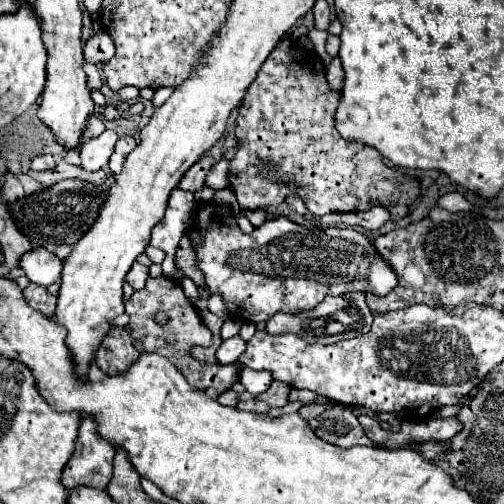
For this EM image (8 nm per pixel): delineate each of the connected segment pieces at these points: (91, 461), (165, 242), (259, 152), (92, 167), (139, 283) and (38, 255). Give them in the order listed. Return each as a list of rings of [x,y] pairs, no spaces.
[[[84,415],[82,425],[78,429],[76,451],[62,469],[62,485],[66,489],[78,485],[106,489],[112,477],[114,453],[114,445],[108,439],[100,437],[98,423],[90,415]]]
[[[176,187],[170,193],[164,219],[160,223],[156,223],[152,229],[150,245],[154,245],[166,253],[166,259],[162,261],[162,269],[164,269],[166,277],[172,275],[174,279],[180,281],[178,269],[174,265],[174,251],[176,251],[178,241],[182,239],[184,231],[188,231],[188,227],[194,223],[196,209],[198,209],[198,201],[196,201],[194,193],[182,191]]]
[[[282,39],[264,61],[254,83],[248,87],[236,119],[236,137],[240,149],[230,161],[228,173],[230,187],[238,197],[240,213],[280,205],[290,193],[296,193],[306,205],[310,205],[310,209],[322,207],[322,215],[334,211],[368,211],[374,205],[382,205],[392,213],[392,221],[402,219],[408,213],[410,203],[420,195],[418,181],[410,175],[404,175],[402,169],[392,167],[374,147],[360,141],[344,141],[340,137],[334,119],[340,103],[340,93],[328,87],[324,71],[326,67],[320,57],[296,49],[290,39]]]
[[[104,131],[100,137],[86,141],[80,147],[80,151],[78,151],[80,153],[80,161],[82,161],[80,167],[84,171],[98,171],[98,169],[102,169],[108,163],[110,155],[114,153],[116,141],[118,141],[116,131]]]
[[[134,263],[132,269],[130,269],[128,275],[126,275],[126,281],[128,281],[134,289],[142,289],[144,283],[146,283],[146,279],[148,279],[148,267],[144,267],[144,265],[140,265],[140,263]]]
[[[36,247],[30,253],[26,253],[20,261],[20,267],[32,283],[44,287],[56,283],[62,273],[62,261],[44,247]]]

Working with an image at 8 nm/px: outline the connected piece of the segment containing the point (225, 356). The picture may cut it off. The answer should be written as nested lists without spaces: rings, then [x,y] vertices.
[[[234,335],[234,337],[222,341],[220,349],[216,351],[216,359],[218,359],[218,363],[222,363],[222,365],[226,365],[226,363],[236,363],[238,357],[244,353],[244,349],[246,349],[244,339],[242,339],[240,335]]]

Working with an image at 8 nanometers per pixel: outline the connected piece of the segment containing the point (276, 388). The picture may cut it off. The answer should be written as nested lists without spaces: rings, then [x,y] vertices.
[[[274,381],[268,391],[258,395],[258,399],[266,401],[270,407],[284,407],[288,403],[288,395],[290,395],[290,387],[280,381]]]

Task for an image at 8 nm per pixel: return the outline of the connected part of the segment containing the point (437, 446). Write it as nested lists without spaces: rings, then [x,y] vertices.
[[[424,443],[418,447],[418,451],[426,457],[426,459],[434,459],[438,453],[446,451],[446,443]]]

